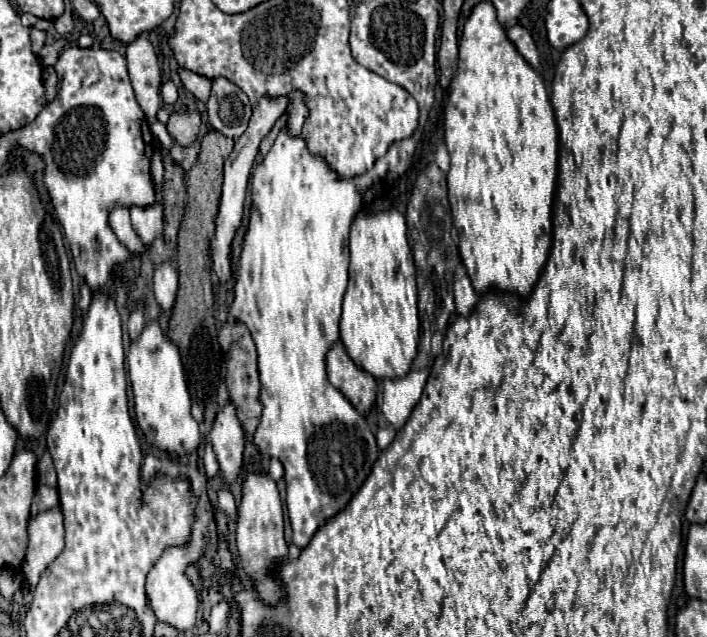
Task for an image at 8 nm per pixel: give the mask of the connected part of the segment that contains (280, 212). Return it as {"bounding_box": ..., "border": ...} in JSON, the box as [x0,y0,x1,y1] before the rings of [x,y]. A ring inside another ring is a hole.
{"bounding_box":[229,127,383,549],"border":[[[283,127],[271,147],[271,151],[265,155],[265,159],[255,167],[253,177],[251,177],[251,195],[253,195],[253,209],[251,209],[251,217],[249,217],[249,225],[243,237],[243,245],[241,245],[241,253],[237,255],[237,277],[235,277],[235,285],[233,285],[233,303],[229,307],[229,315],[233,319],[237,319],[239,323],[247,325],[255,347],[257,347],[257,355],[259,355],[259,379],[261,379],[261,391],[259,391],[259,401],[263,405],[263,413],[261,413],[261,421],[253,433],[253,445],[259,453],[259,457],[271,459],[277,457],[283,467],[285,467],[285,483],[287,483],[287,510],[289,519],[291,519],[291,529],[293,529],[293,543],[303,549],[309,545],[311,537],[317,533],[317,529],[333,519],[339,511],[343,511],[347,507],[347,503],[353,499],[353,495],[359,491],[359,487],[363,485],[363,481],[367,479],[367,475],[373,469],[373,463],[379,457],[377,451],[377,443],[375,443],[375,435],[371,433],[367,421],[363,415],[357,413],[357,409],[343,397],[343,393],[339,389],[335,389],[325,373],[325,355],[329,351],[329,347],[339,339],[339,317],[341,317],[341,303],[343,303],[343,295],[347,289],[347,269],[349,269],[349,225],[353,221],[353,217],[363,209],[365,205],[365,193],[373,191],[373,185],[383,181],[383,175],[375,169],[357,175],[357,177],[339,177],[327,163],[325,157],[321,155],[311,155],[307,141],[301,135],[291,135],[289,127]]]}

